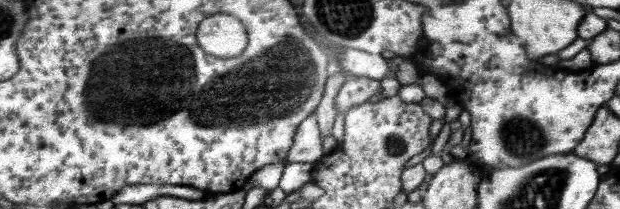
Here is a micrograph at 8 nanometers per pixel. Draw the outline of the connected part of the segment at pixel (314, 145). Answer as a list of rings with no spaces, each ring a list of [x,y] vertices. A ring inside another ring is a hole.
[[[309,114],[297,128],[297,134],[289,156],[285,163],[314,163],[324,157],[322,152],[322,137],[317,123],[317,114]]]

